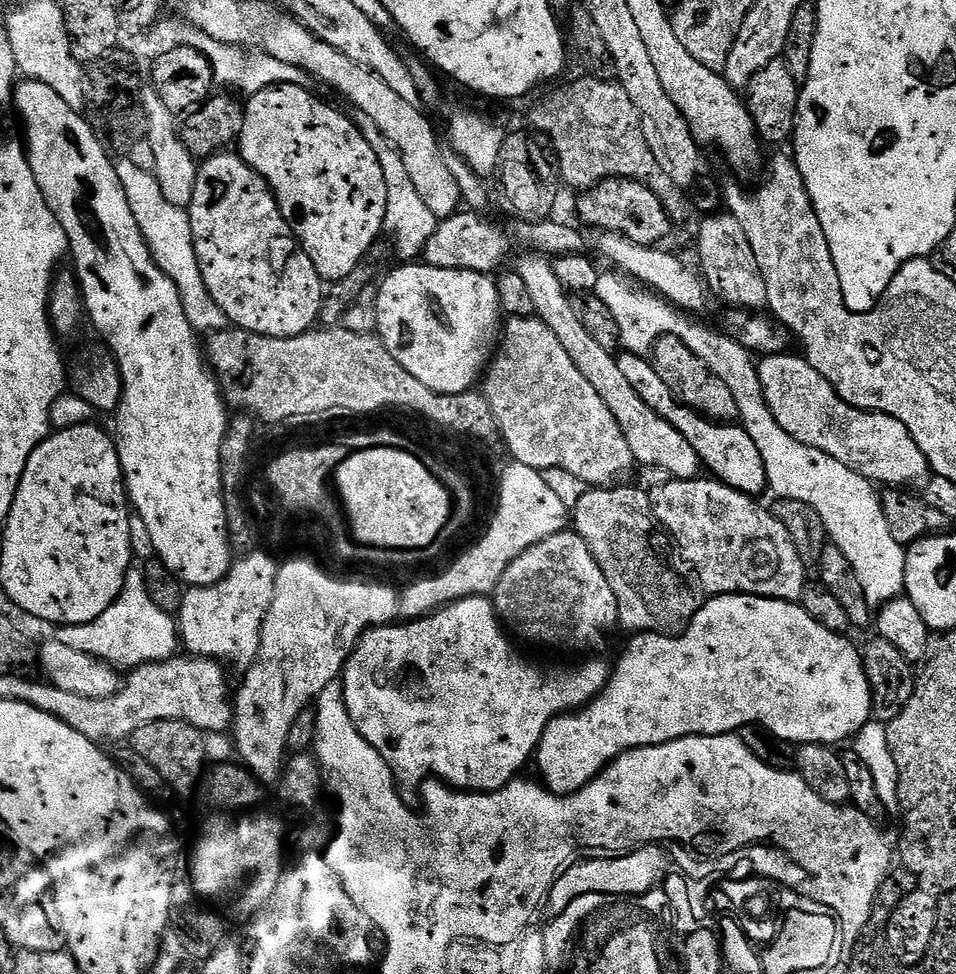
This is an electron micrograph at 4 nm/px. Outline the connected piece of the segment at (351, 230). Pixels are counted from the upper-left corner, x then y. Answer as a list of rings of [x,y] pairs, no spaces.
[[[296,82],[275,84],[247,97],[238,155],[268,183],[282,218],[292,227],[292,235],[299,240],[310,262],[314,262],[320,279],[335,282],[352,273],[354,266],[381,239],[386,218],[386,178],[382,178],[378,154],[370,150],[370,142],[362,138],[355,123],[298,85]]]

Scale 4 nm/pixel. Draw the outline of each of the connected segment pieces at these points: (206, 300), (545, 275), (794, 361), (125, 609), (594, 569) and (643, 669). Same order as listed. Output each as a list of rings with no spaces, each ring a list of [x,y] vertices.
[[[126,158],[116,164],[116,169],[123,179],[130,210],[134,210],[134,218],[146,238],[148,249],[156,259],[156,265],[178,286],[186,310],[186,318],[191,322],[192,327],[200,334],[219,332],[220,329],[229,327],[226,314],[222,314],[218,302],[214,302],[214,298],[210,298],[210,290],[206,290],[206,282],[198,266],[187,211],[166,202],[166,198],[162,195],[162,186],[158,186],[153,173],[138,170],[138,166],[134,166],[134,162]]]
[[[535,250],[529,253],[529,256],[522,257],[514,264],[514,271],[529,290],[530,298],[534,301],[535,315],[544,320],[554,330],[554,334],[558,334],[558,340],[562,342],[562,346],[566,346],[570,358],[574,358],[578,370],[582,370],[594,390],[602,394],[602,400],[606,402],[606,406],[610,406],[610,412],[614,414],[614,418],[618,418],[618,424],[622,426],[626,440],[630,442],[630,450],[636,458],[636,464],[664,470],[675,479],[695,479],[701,473],[702,465],[694,446],[690,446],[690,442],[686,442],[686,438],[682,438],[682,434],[678,434],[678,430],[674,430],[674,426],[670,426],[666,418],[650,410],[650,406],[646,406],[646,402],[638,398],[638,390],[634,390],[634,386],[630,386],[629,380],[622,375],[622,370],[618,370],[616,356],[600,346],[593,335],[582,326],[571,306],[572,296],[568,289],[562,286],[555,263]]]
[[[792,355],[764,356],[758,364],[762,390],[766,394],[770,414],[774,414],[778,426],[782,426],[782,430],[786,430],[790,438],[798,438],[798,442],[814,446],[814,450],[822,450],[830,454],[830,458],[838,458],[838,462],[850,466],[850,470],[862,474],[880,486],[912,486],[908,484],[915,480],[923,481],[929,475],[930,467],[926,454],[918,448],[918,442],[914,440],[910,430],[906,430],[906,426],[898,422],[898,418],[850,406],[850,402],[839,396],[834,386],[822,374],[818,374],[818,370],[814,370],[814,366],[810,366],[810,362],[804,359],[803,355]]]
[[[129,568],[122,594],[108,607],[106,614],[94,618],[94,622],[57,627],[54,632],[55,640],[74,650],[82,650],[82,654],[105,660],[117,670],[131,670],[144,664],[157,664],[177,655],[177,621],[154,602],[149,581],[145,573],[141,569],[140,573],[138,568]]]
[[[574,530],[554,534],[514,558],[498,582],[494,607],[501,621],[509,629],[512,627],[522,639],[532,644],[540,644],[545,640],[552,648],[569,644],[576,652],[588,652],[584,654],[596,654],[599,648],[606,647],[608,632],[617,631],[620,622],[618,598],[614,598],[614,590],[610,590],[610,582],[606,582],[602,566],[598,566],[590,546]]]
[[[712,596],[705,599],[704,604],[698,610],[698,614],[692,619],[692,625],[678,636],[663,636],[657,632],[641,632],[631,637],[632,641],[624,648],[620,661],[614,664],[608,677],[608,685],[601,690],[595,699],[586,707],[578,708],[575,712],[565,712],[563,716],[555,716],[546,726],[542,734],[540,744],[536,747],[534,764],[540,767],[539,779],[545,788],[550,789],[559,796],[573,796],[578,790],[582,790],[592,779],[599,776],[612,761],[618,759],[623,752],[631,748],[645,748],[646,746],[658,746],[666,742],[674,742],[678,738],[687,736],[726,736],[739,733],[741,728],[748,724],[760,724],[766,730],[772,732],[777,741],[789,740],[792,746],[802,744],[827,744],[840,746],[843,740],[859,737],[874,716],[874,693],[868,681],[868,675],[864,669],[864,657],[859,647],[848,641],[847,635],[826,630],[799,603],[791,600],[771,600],[765,596]]]

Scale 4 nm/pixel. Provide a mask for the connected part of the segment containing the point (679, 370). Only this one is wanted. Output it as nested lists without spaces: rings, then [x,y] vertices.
[[[664,336],[653,346],[650,359],[658,378],[662,378],[666,386],[670,386],[670,390],[687,408],[694,409],[716,423],[733,423],[739,419],[737,399],[727,389],[726,382],[718,378],[706,366],[706,362],[702,362],[698,354],[693,354],[681,339]]]

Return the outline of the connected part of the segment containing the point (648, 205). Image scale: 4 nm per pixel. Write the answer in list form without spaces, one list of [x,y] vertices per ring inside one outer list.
[[[610,178],[593,188],[583,189],[577,196],[580,197],[576,200],[576,212],[580,215],[581,225],[589,224],[600,232],[617,232],[642,246],[659,245],[674,228],[674,221],[668,216],[658,194],[637,180]]]

